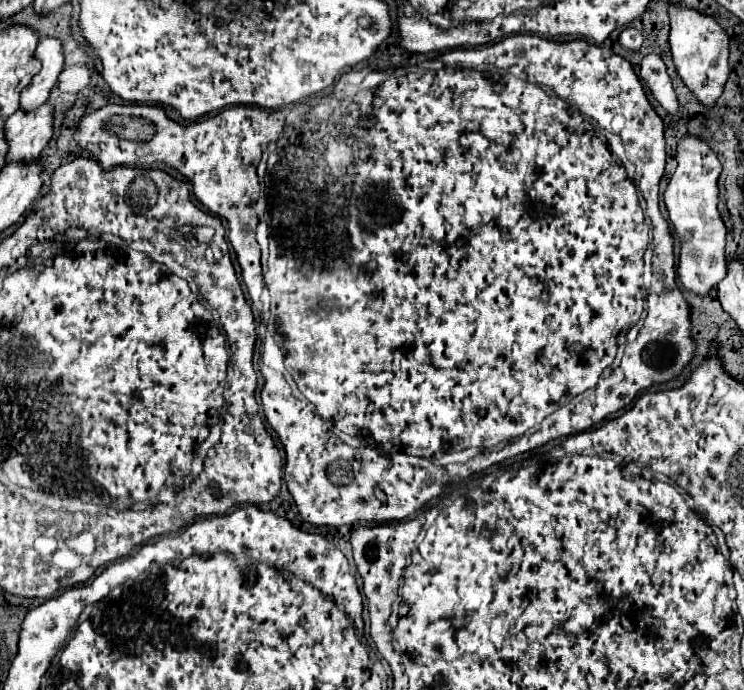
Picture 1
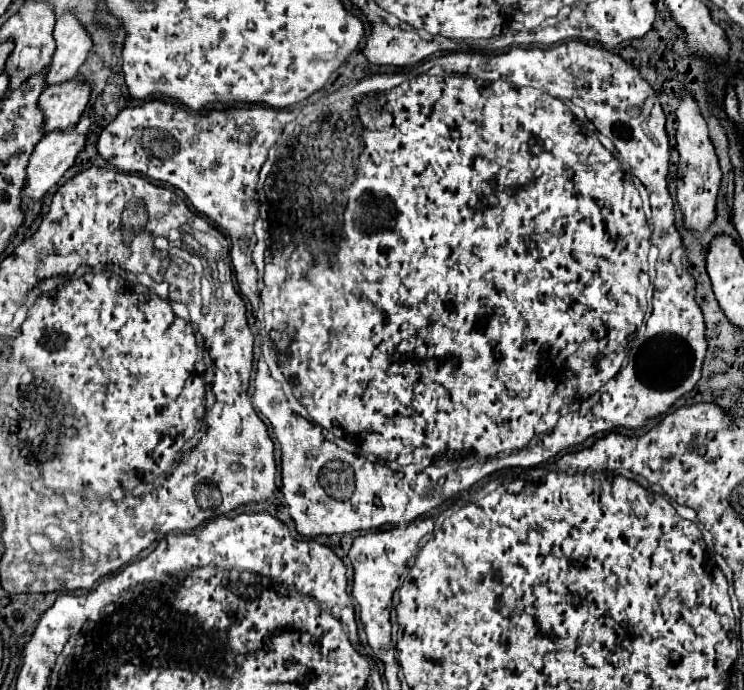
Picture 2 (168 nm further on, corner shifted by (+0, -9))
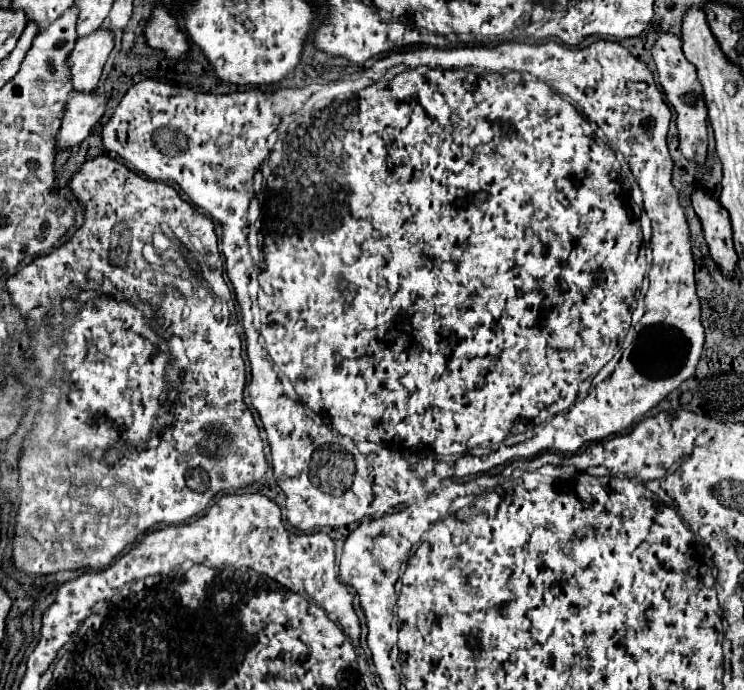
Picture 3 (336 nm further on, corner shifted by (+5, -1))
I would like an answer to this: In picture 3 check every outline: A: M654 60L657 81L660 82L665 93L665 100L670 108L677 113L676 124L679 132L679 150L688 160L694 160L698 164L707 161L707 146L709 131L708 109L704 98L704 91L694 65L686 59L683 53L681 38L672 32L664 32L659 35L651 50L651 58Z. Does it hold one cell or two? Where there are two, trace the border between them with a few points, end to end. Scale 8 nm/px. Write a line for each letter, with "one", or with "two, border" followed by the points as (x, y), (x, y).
A: one

